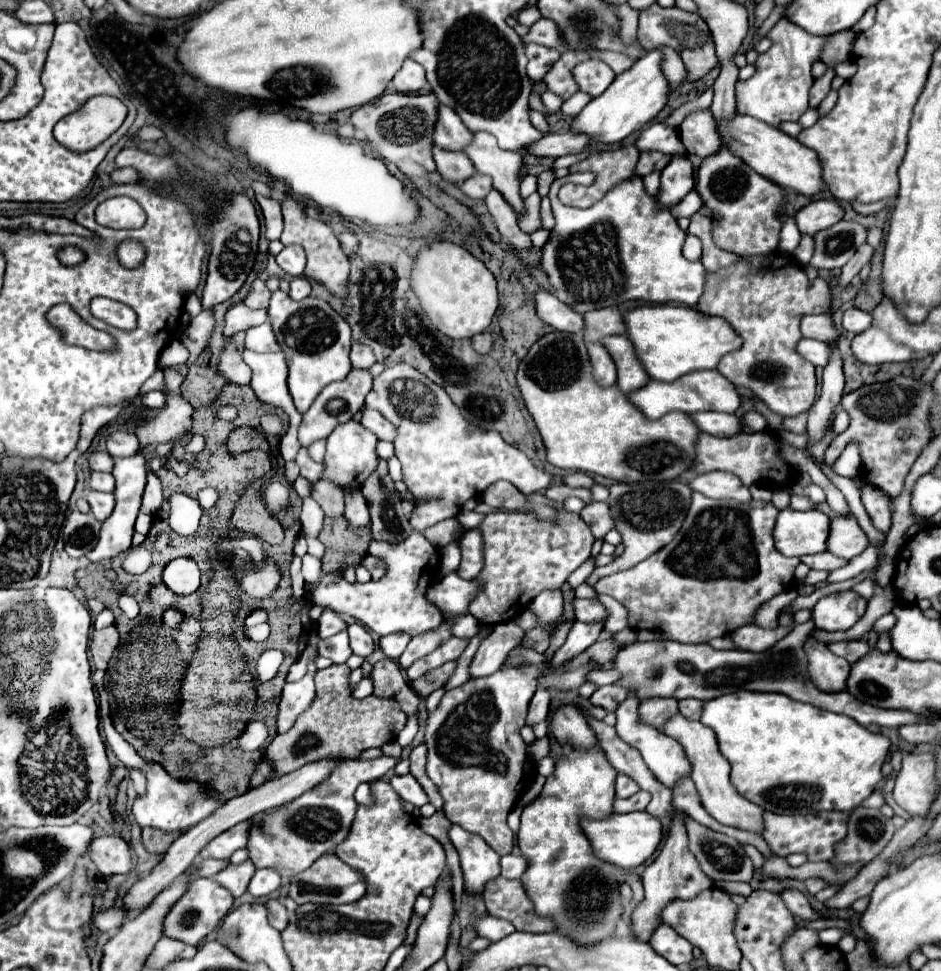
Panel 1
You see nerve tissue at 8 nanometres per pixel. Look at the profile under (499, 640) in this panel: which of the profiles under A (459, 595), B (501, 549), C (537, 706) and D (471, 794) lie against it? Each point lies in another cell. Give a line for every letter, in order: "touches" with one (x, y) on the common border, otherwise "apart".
A: apart
B: touches (502, 623)
C: apart
D: touches (485, 676)

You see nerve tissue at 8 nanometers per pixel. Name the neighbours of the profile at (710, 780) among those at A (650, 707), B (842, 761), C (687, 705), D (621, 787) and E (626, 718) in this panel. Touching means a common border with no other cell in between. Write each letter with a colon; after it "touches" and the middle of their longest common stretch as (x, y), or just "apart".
A: touches (669, 719)
B: touches (729, 767)
C: touches (688, 719)
D: apart
E: touches (681, 746)

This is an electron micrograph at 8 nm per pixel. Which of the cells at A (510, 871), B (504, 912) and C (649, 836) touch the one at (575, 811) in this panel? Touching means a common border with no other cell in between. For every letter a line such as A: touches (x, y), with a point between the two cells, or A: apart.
A: touches (527, 865)
B: touches (534, 906)
C: touches (590, 842)

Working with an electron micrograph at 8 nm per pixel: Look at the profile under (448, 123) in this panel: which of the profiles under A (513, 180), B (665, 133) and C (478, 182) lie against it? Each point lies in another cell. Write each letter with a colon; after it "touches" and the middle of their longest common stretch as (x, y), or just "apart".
A: touches (469, 143)
B: apart
C: apart

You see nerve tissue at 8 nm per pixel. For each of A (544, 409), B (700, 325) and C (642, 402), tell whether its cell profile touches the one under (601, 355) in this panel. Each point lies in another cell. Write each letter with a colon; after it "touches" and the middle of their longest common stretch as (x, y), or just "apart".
A: touches (591, 370)
B: apart
C: apart

